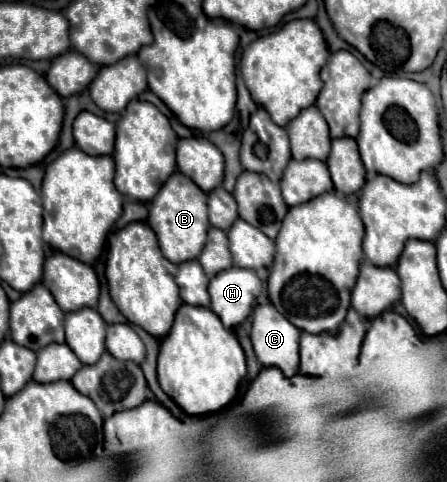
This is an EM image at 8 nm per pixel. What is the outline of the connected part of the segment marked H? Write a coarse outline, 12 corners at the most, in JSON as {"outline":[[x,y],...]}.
{"outline":[[232,266],[210,280],[210,310],[234,328],[252,312],[262,282]]}

